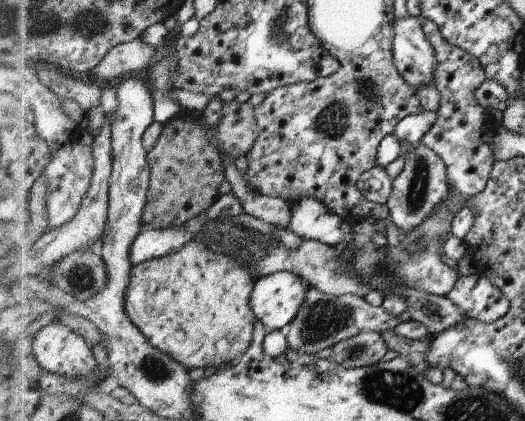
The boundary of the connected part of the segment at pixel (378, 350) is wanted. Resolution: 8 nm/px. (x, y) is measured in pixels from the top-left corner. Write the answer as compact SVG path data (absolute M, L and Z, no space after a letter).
M361 331L353 338L345 339L345 343L337 343L331 347L333 354L329 358L343 368L371 366L380 362L388 351L379 332Z

